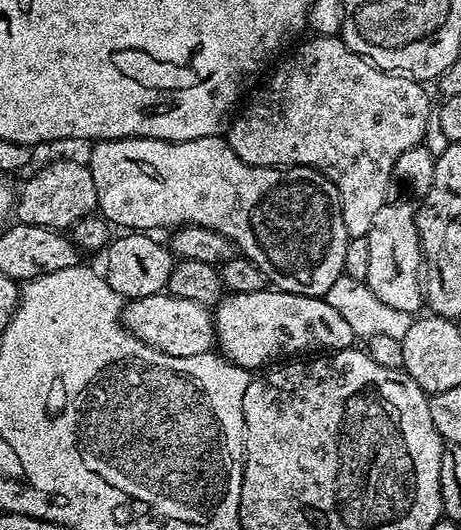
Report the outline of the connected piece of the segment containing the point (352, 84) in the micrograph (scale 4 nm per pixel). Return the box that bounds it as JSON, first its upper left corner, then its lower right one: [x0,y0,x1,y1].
[227,35,431,237]

